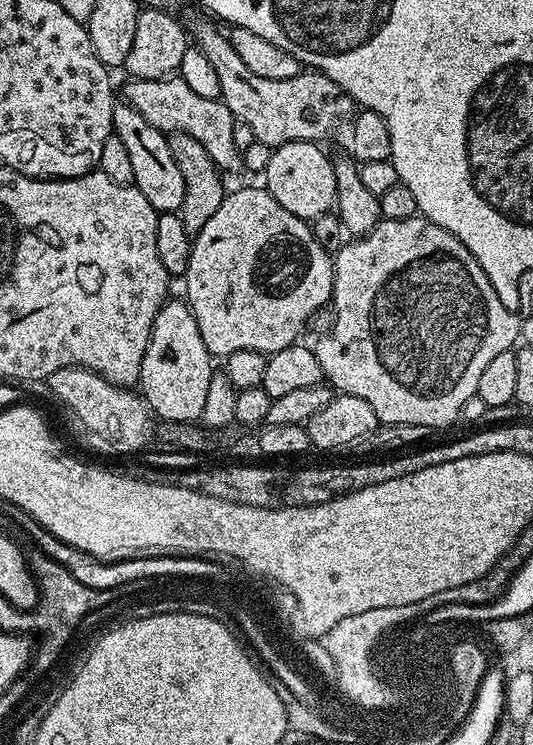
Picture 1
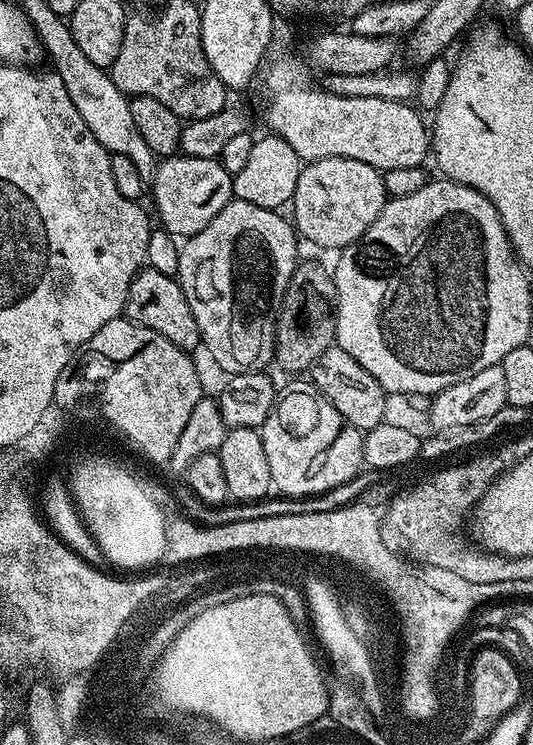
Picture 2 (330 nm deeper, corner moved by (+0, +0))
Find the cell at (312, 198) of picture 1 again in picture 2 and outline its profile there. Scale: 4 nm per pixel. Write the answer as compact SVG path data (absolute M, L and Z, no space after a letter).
M322 158L305 163L298 174L298 182L290 201L291 219L294 227L301 237L304 236L312 244L320 248L333 248L339 250L347 244L352 244L364 231L378 218L384 209L386 193L384 178L378 168L366 166L366 162L358 162L354 158Z

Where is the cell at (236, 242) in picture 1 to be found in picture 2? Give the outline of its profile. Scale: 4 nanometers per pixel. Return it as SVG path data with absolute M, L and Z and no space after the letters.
M234 198L225 208L218 210L214 222L210 222L210 226L206 226L206 230L198 230L198 234L187 237L187 239L179 245L180 257L178 258L176 276L180 281L182 290L186 294L186 302L190 302L190 310L194 310L194 318L198 321L198 330L200 331L202 345L206 350L210 350L211 354L214 354L215 361L218 362L218 365L222 366L223 370L232 376L267 369L267 364L271 365L274 360L278 309L284 299L284 291L287 290L290 278L294 274L294 270L298 263L298 255L296 256L296 240L298 241L298 233L294 227L293 221L288 218L283 220L280 215L281 213L279 211L263 209L262 206L256 206L251 202Z

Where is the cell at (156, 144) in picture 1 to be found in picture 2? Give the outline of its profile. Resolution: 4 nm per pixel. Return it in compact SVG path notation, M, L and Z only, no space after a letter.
M177 154L161 159L152 173L150 196L160 215L159 227L177 238L187 238L206 230L210 222L233 197L233 176L220 164L219 159L190 157Z

